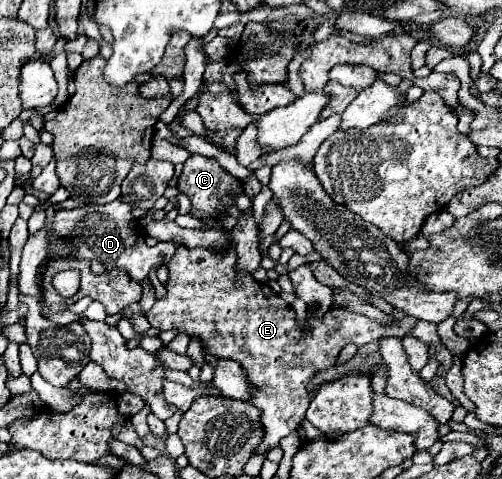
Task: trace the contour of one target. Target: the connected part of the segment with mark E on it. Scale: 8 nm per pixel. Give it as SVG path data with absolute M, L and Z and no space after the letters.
M176 246L172 262L168 262L168 296L166 300L156 300L146 318L152 328L186 332L204 352L242 364L252 386L252 404L260 408L260 422L264 426L264 442L260 442L256 454L266 454L282 438L300 428L310 404L310 378L316 370L332 366L344 344L354 342L362 346L380 336L402 338L418 322L412 316L404 316L392 324L380 324L364 314L330 306L324 316L308 312L308 332L304 332L290 304L272 292L268 284L256 282L250 274L236 274L234 264L234 246L222 254Z

